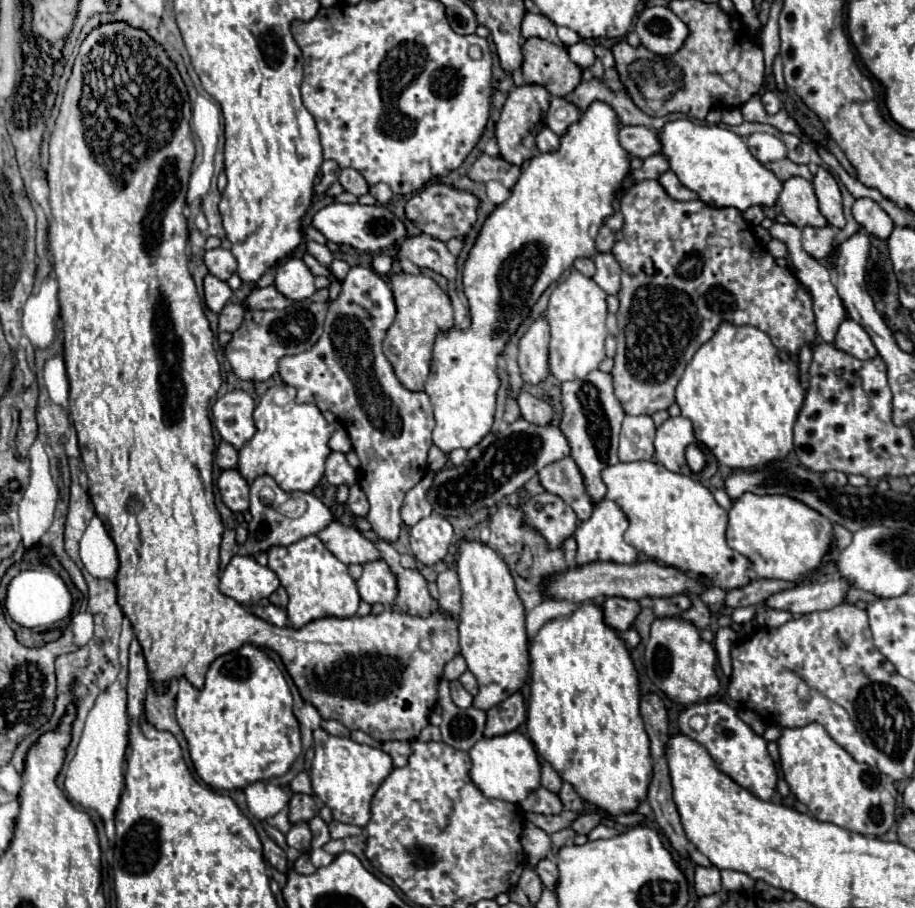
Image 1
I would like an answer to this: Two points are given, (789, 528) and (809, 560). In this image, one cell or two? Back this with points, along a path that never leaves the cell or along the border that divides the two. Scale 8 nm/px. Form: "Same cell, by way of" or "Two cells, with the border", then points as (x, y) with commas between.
Same cell, by way of (802, 543)

